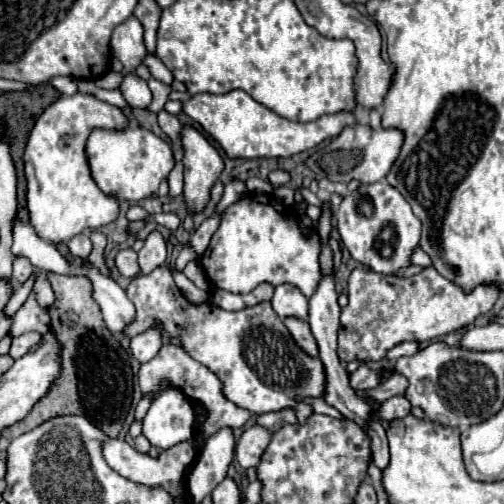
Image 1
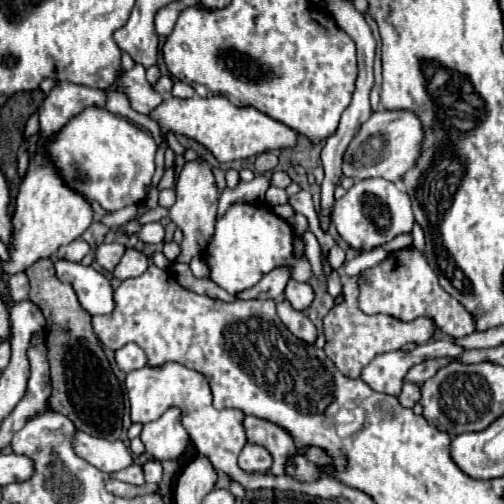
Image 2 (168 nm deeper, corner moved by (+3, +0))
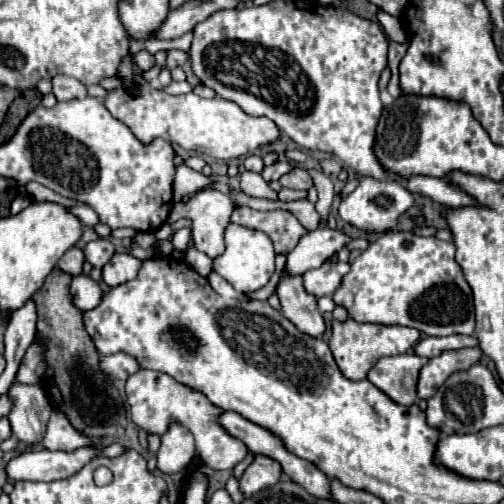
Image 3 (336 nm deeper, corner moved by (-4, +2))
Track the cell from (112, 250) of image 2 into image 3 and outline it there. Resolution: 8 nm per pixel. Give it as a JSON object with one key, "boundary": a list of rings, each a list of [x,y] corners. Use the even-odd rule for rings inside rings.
{"boundary":[[[98,239],[84,247],[84,255],[86,255],[88,263],[92,263],[92,267],[96,267],[96,269],[102,269],[112,259],[114,253],[116,253],[116,247],[112,245],[110,239]]]}

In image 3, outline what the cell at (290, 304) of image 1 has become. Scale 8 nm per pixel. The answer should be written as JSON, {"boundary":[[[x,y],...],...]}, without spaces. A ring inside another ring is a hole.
{"boundary":[[[326,261],[322,267],[304,273],[304,289],[308,295],[314,295],[316,299],[322,295],[332,295],[348,271],[350,271],[348,263]]]}

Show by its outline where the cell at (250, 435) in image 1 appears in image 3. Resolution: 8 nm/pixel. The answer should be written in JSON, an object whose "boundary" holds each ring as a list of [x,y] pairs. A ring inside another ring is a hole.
{"boundary":[[[258,453],[258,455],[254,455],[248,469],[244,471],[244,475],[240,479],[240,489],[244,491],[246,497],[252,497],[260,489],[274,485],[280,479],[280,475],[282,475],[280,465],[276,465],[276,461],[272,461],[270,457],[264,457]]]}

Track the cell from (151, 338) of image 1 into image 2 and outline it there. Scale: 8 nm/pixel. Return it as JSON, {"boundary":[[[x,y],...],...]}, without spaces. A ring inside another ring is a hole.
{"boundary":[[[129,343],[115,351],[115,363],[123,373],[129,373],[133,369],[145,367],[147,359],[145,359],[145,353],[141,351],[141,347],[137,347],[135,343]]]}

